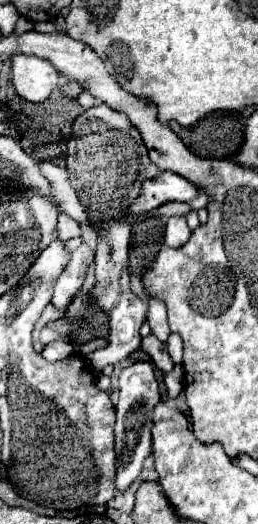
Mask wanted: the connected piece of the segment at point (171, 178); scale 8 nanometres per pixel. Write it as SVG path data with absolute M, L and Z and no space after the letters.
M160 172L152 180L144 180L140 196L126 208L124 218L134 220L140 214L146 214L150 210L156 210L158 206L166 202L190 202L200 194L194 184L190 184L186 178L178 176L176 172Z

